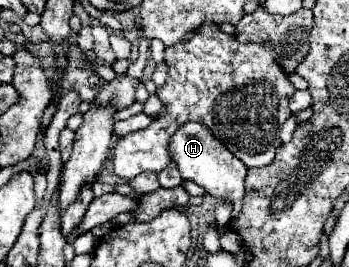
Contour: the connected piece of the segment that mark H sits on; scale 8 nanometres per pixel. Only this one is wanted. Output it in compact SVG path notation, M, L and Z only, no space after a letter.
M188 122L180 126L180 130L176 130L176 134L172 136L170 156L176 162L182 178L194 180L196 184L200 184L206 190L206 194L210 194L212 198L224 200L230 204L234 204L234 200L244 198L244 180L246 180L248 168L228 148L224 148L212 136L212 132L206 130L206 126L200 126L196 122Z

